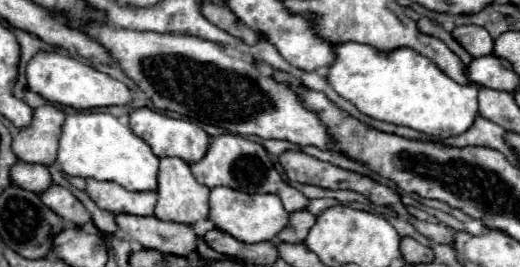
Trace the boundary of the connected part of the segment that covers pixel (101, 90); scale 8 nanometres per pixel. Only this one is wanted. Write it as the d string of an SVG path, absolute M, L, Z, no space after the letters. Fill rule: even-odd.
M40 51L38 55L32 57L32 61L26 67L26 79L28 79L28 87L38 95L42 95L46 101L60 103L74 109L96 109L96 107L132 103L132 93L124 83L108 77L106 73L92 69L90 65L74 57L52 53L52 51Z

